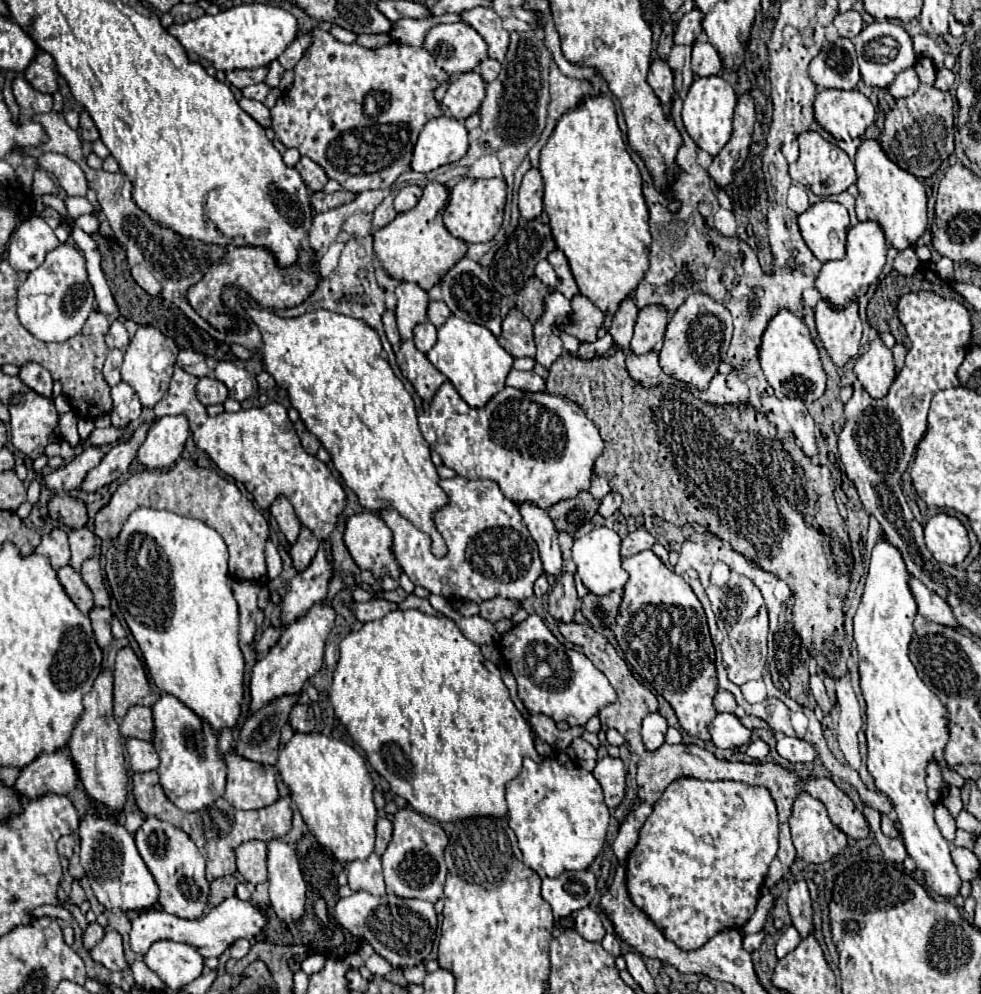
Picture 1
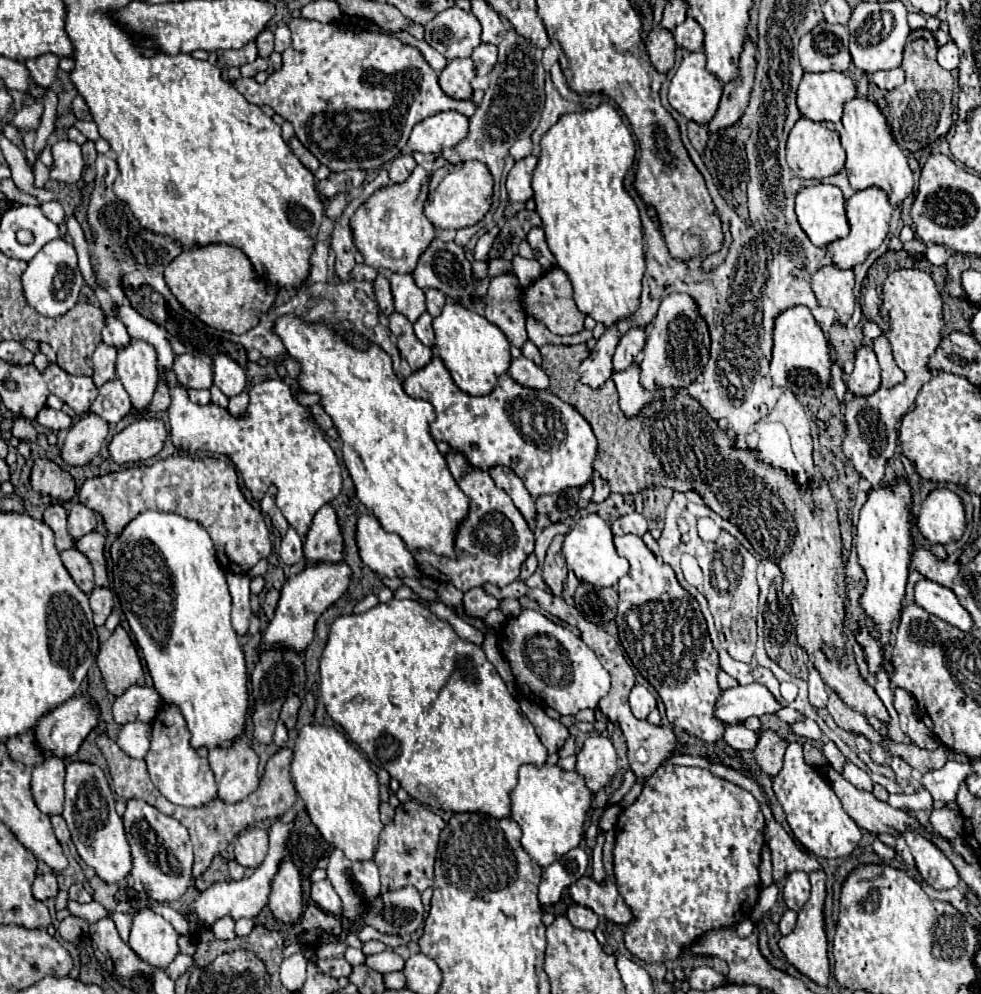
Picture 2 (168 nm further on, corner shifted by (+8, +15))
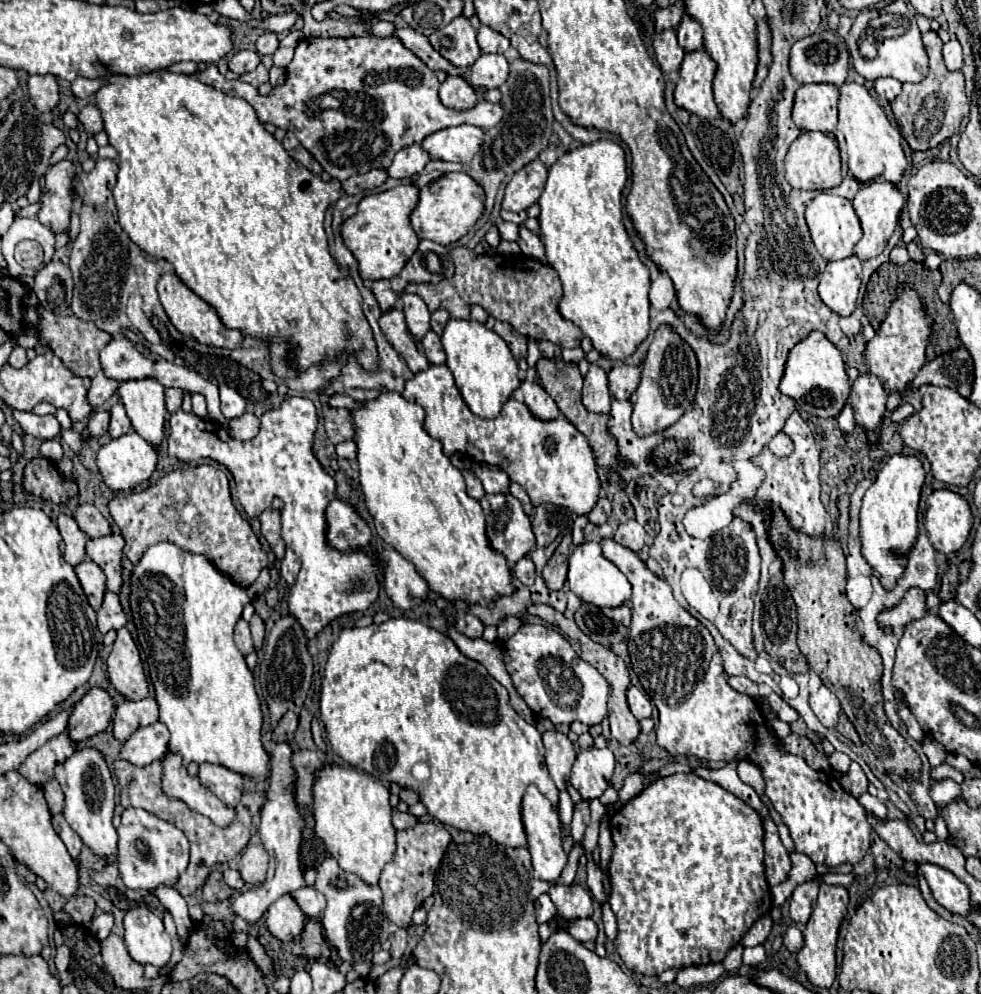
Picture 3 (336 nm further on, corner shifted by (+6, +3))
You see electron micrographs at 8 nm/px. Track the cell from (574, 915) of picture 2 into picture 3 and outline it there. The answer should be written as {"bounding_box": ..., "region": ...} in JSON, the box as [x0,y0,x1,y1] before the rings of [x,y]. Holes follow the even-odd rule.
{"bounding_box":[568,918,598,942],"region":[[[582,918],[582,920],[574,920],[568,928],[568,932],[580,940],[580,942],[586,942],[586,940],[596,940],[596,934],[598,934],[598,928],[596,924],[592,922],[592,918]]]}

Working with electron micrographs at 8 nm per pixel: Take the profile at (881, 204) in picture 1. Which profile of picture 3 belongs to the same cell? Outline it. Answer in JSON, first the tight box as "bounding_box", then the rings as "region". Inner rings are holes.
{"bounding_box":[834,82,908,186],"region":[[[856,82],[844,84],[840,88],[840,102],[838,102],[838,128],[834,132],[838,140],[838,148],[842,154],[842,164],[846,164],[848,174],[854,176],[862,184],[872,182],[890,182],[898,186],[902,174],[908,166],[904,150],[902,150],[902,134],[890,124],[884,110],[878,102],[868,94],[868,90]]]}

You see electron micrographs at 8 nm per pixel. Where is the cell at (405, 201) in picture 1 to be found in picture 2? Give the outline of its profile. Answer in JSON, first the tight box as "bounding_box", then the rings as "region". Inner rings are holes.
{"bounding_box":[388,154,416,184],"region":[[[402,154],[402,156],[394,158],[392,164],[390,164],[390,170],[388,170],[390,182],[394,182],[394,184],[404,182],[412,174],[414,168],[416,168],[416,162],[414,162],[412,154]]]}

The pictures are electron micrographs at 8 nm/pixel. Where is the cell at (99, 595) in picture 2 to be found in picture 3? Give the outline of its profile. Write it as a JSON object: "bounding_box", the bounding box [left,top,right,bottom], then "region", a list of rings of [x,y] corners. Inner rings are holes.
{"bounding_box":[98,592,126,634],"region":[[[106,592],[102,608],[98,610],[98,630],[106,634],[108,630],[120,630],[126,624],[126,616],[122,612],[118,594]]]}

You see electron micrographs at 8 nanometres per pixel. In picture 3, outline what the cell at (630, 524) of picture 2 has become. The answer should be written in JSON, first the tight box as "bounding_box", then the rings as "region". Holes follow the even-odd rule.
{"bounding_box":[614,520,646,552],"region":[[[628,520],[618,526],[614,540],[634,552],[640,552],[642,546],[646,544],[646,530],[636,520]]]}

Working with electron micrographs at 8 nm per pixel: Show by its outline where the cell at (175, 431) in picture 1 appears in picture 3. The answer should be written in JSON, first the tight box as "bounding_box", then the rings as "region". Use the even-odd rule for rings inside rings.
{"bounding_box":[96,432,158,492],"region":[[[128,432],[120,438],[114,438],[112,442],[108,442],[106,446],[100,448],[96,464],[102,472],[104,482],[110,486],[110,490],[114,492],[128,492],[138,484],[144,484],[152,472],[156,470],[156,462],[158,462],[158,454],[154,450],[154,446],[150,442],[146,442],[140,434],[136,432]]]}

